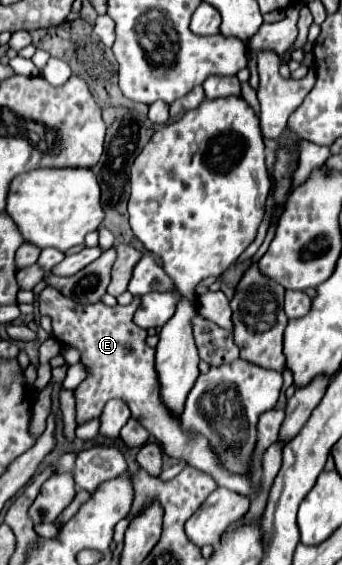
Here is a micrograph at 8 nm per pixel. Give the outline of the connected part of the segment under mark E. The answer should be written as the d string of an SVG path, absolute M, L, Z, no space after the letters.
M46 287L38 295L38 307L40 315L48 315L52 319L52 335L56 341L62 341L64 345L70 345L80 351L80 363L88 369L88 377L74 389L76 397L76 425L82 425L94 417L100 415L106 401L110 399L122 399L128 409L132 411L132 417L162 445L162 449L170 457L184 459L188 465L196 469L204 469L204 473L212 473L216 477L216 483L220 487L228 487L244 497L254 493L258 489L258 479L248 477L236 477L234 473L228 473L226 469L220 469L216 455L208 445L202 441L202 437L188 437L180 429L180 421L174 419L168 409L164 409L160 401L160 385L154 371L154 349L146 345L146 331L140 329L132 317L136 309L140 307L140 297L134 297L130 305L122 307L108 307L102 301L80 305L72 301L70 297L62 295L54 287Z

